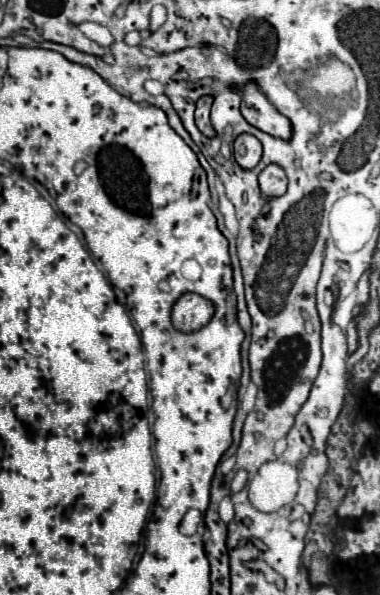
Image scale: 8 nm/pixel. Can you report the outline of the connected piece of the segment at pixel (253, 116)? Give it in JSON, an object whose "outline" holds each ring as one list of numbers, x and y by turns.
{"outline":[[247,82,243,86,243,100,240,111,243,118,261,132,287,140,291,136,291,122,288,118,275,110,265,94,259,90,257,82]]}

